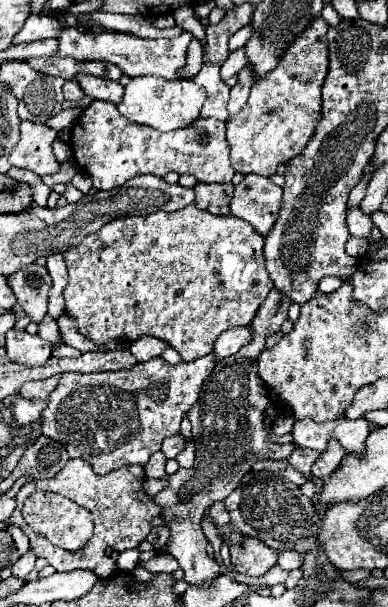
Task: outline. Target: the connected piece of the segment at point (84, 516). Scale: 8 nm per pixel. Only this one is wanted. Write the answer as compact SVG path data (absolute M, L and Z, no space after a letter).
M42 491L32 493L24 501L22 517L28 525L34 525L36 533L46 533L46 539L52 545L58 545L58 547L64 547L70 551L84 547L86 541L92 537L92 529L94 529L90 511L86 511L84 507L76 505L74 501L70 501L68 497L58 495L58 493L42 493Z

